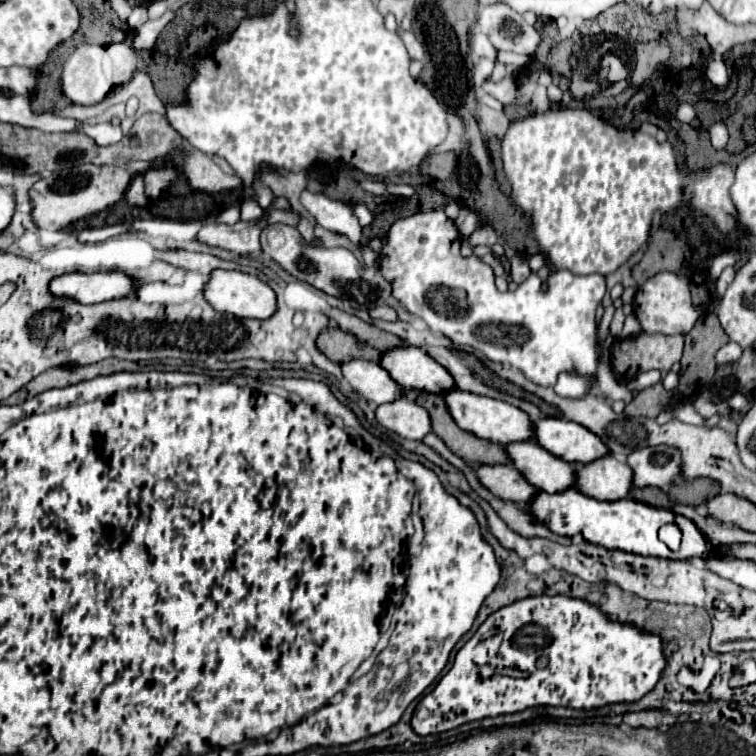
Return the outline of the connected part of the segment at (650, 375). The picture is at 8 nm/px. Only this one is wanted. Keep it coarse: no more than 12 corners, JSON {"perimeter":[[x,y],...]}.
{"perimeter":[[657,369],[639,373],[627,383],[627,389],[645,389],[659,383],[661,371]]}

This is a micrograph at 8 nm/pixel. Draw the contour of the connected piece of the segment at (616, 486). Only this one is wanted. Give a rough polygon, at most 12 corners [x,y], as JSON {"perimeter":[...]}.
{"perimeter":[[607,455],[577,471],[577,489],[619,501],[633,469]]}

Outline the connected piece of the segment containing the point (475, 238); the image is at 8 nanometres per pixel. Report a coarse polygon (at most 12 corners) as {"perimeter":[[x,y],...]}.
{"perimeter":[[479,227],[469,241],[477,245],[497,243],[497,233],[491,227]]}

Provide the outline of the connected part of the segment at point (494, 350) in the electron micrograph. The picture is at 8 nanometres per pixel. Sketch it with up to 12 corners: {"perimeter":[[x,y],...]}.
{"perimeter":[[443,209],[395,221],[381,275],[431,331],[537,385],[593,375],[603,275],[501,293]]}

